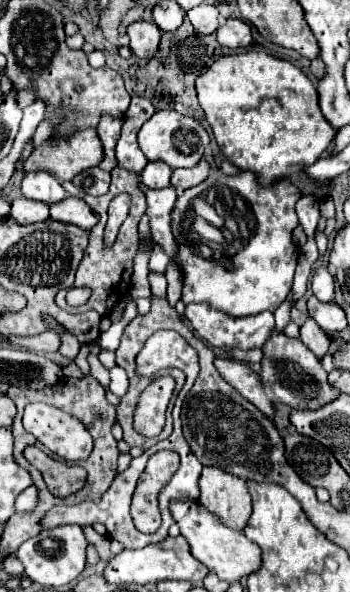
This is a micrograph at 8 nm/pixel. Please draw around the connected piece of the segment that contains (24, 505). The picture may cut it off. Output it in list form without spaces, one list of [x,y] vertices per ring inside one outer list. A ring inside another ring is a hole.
[[[36,485],[26,487],[26,489],[16,497],[16,511],[18,511],[18,513],[22,513],[22,511],[32,511],[36,505],[38,505],[38,489],[36,489]]]

